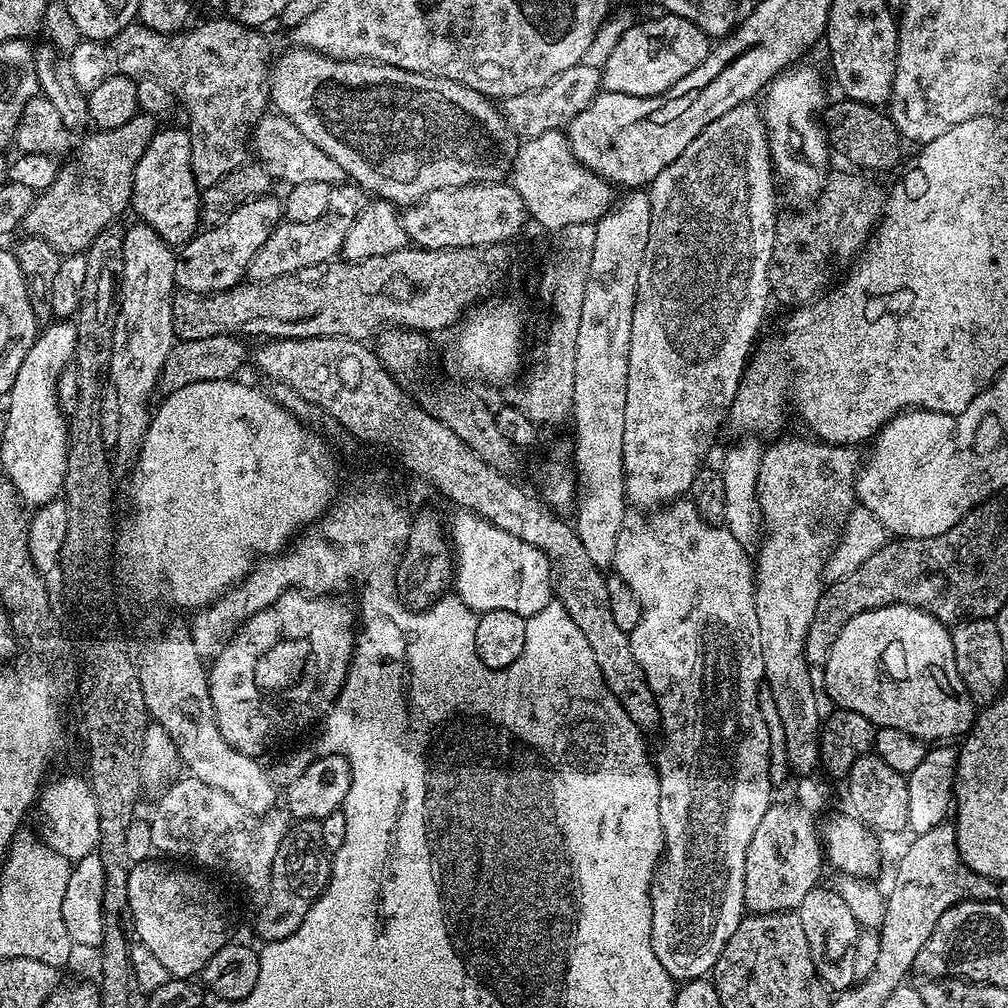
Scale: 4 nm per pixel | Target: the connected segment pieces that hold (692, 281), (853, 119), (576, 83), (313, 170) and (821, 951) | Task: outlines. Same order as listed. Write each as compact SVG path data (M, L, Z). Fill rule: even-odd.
M745 102L734 106L734 110L722 114L722 118L718 118L714 122L710 122L710 126L706 126L706 130L702 130L702 134L698 134L698 138L694 138L694 142L690 142L690 146L686 146L686 150L682 150L682 154L678 154L678 158L674 158L674 162L670 162L670 166L666 166L666 170L662 170L658 174L658 178L654 178L650 187L647 189L650 198L650 238L646 238L646 254L642 258L642 270L638 270L638 290L636 291L636 301L634 302L634 322L630 326L630 362L628 363L628 373L626 374L626 418L622 422L622 466L624 467L624 495L629 505L637 504L640 510L655 510L674 500L676 494L682 494L694 481L694 474L702 466L700 460L704 456L704 443L708 440L708 435L712 432L712 419L716 416L716 407L729 398L735 397L736 391L740 388L740 380L744 376L744 370L748 367L748 361L754 351L754 345L757 343L758 337L761 335L760 327L764 324L764 311L768 308L768 300L770 304L770 293L772 287L768 281L768 271L770 270L770 262L772 261L772 251L774 250L774 242L776 241L776 226L778 223L778 215L776 216L776 184L777 177L774 175L772 167L772 155L768 149L768 130L764 127L764 118L759 107L755 108L755 103Z
M840 98L840 101L832 104L829 103L822 113L822 123L825 129L825 135L829 140L829 145L836 149L852 163L866 168L868 170L886 170L892 167L900 156L900 144L902 145L902 137L893 123L891 117L878 109L875 105L858 102L857 100L849 100Z
M581 62L575 64L570 70L566 70L562 74L558 74L551 82L541 88L535 88L529 92L523 92L517 96L507 97L502 104L502 116L508 124L516 132L521 132L524 138L538 136L546 133L546 131L554 131L563 129L578 114L582 114L586 110L586 106L590 106L590 102L598 95L602 88L602 72L599 67L596 68L589 62Z
M279 114L265 115L253 127L250 134L250 144L254 146L257 161L263 164L269 175L275 179L279 180L280 178L288 182L287 185L320 182L332 186L343 181L344 175L341 167L321 147L315 146L310 138L306 138L288 120L287 116Z
M818 886L810 890L810 894L802 898L798 911L802 930L806 930L806 942L812 951L812 959L818 965L820 977L829 989L843 990L852 987L858 980L854 974L854 950L858 946L862 928L840 896L831 887L824 887Z

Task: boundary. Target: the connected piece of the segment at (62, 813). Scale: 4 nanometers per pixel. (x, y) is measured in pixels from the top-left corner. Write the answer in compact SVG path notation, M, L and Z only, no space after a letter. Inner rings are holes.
M83 775L80 776L64 776L53 784L45 783L34 805L34 812L40 815L39 839L49 850L69 862L95 853L100 846L96 799L92 793L91 783Z

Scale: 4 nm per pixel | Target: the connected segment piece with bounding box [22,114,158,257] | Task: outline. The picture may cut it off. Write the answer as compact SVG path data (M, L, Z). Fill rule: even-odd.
M138 114L122 126L89 131L87 133L89 136L77 146L76 153L74 148L71 155L67 157L69 160L59 165L55 182L39 193L30 210L26 210L26 218L22 225L23 235L37 236L50 242L50 246L54 246L54 250L59 252L61 257L79 256L87 252L94 238L115 221L112 220L115 216L129 211L135 167L138 166L143 151L157 131L157 117L147 114Z

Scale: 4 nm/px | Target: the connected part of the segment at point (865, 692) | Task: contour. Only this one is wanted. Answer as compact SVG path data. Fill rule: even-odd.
M910 606L874 612L852 621L843 635L834 638L830 658L826 658L822 671L824 692L836 708L854 710L877 729L894 727L921 742L948 742L951 736L963 737L971 732L978 715L958 674L958 662L954 662L951 631L942 621Z

